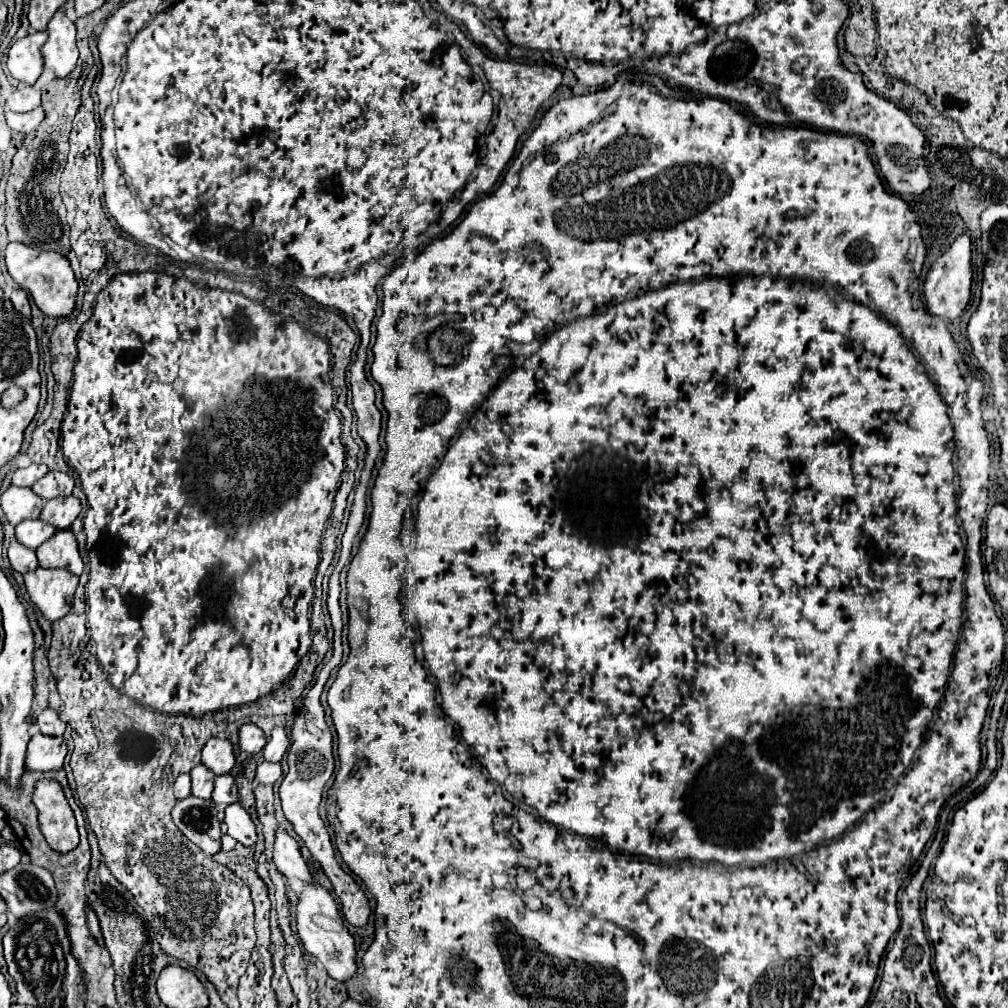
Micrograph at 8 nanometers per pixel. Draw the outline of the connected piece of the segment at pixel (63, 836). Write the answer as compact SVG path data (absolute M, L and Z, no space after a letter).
M39 780L31 800L39 812L39 828L47 844L61 854L75 850L79 844L79 830L61 786L55 780Z

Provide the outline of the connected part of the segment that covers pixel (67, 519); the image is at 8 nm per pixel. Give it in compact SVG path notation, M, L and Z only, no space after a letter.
M59 496L45 504L39 518L43 522L53 524L55 528L63 530L63 528L71 528L71 524L79 516L79 512L81 512L81 502L75 496Z

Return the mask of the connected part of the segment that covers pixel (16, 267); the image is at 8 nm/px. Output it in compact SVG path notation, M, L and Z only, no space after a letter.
M13 242L5 250L5 262L7 262L7 270L9 270L11 278L31 294L31 298L35 300L37 308L43 314L47 314L51 318L61 318L61 316L69 316L73 312L75 298L77 298L77 280L73 276L69 260L63 254L39 252L25 244Z

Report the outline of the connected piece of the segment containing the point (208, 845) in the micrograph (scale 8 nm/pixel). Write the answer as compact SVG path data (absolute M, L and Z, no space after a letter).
M197 796L179 800L173 808L173 822L205 854L213 856L221 850L221 826L211 800Z

